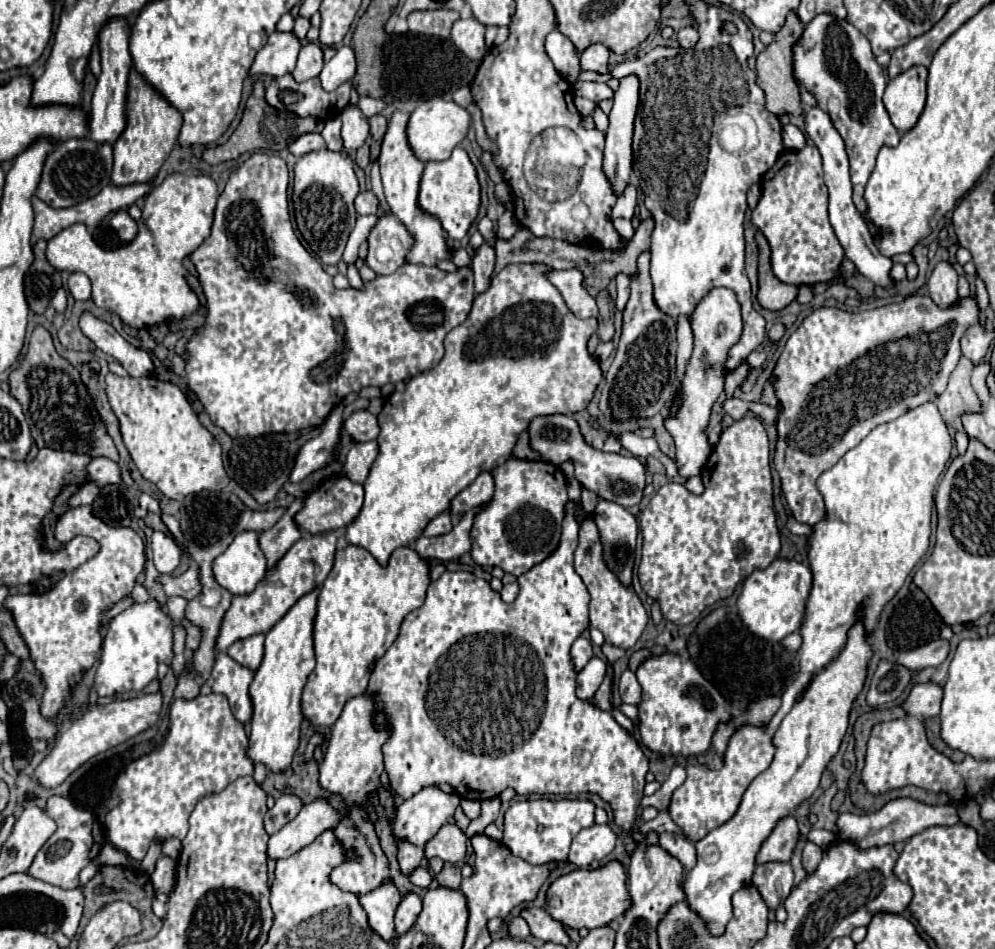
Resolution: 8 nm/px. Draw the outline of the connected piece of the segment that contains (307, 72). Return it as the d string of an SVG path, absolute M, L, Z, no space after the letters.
M306 43L300 49L300 57L298 57L298 65L294 69L294 79L296 81L306 81L312 77L318 77L324 65L324 53L322 47L316 43Z

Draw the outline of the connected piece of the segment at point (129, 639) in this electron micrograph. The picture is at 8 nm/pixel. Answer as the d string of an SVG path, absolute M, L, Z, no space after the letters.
M150 599L136 603L120 613L108 627L102 645L102 657L94 673L94 687L100 697L112 697L124 691L142 691L150 681L156 679L158 663L172 661L172 621L162 613L160 605Z

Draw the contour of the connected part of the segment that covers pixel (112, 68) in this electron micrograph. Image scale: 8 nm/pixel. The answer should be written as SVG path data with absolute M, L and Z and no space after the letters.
M112 19L104 25L100 33L100 53L102 53L102 75L94 89L92 111L90 111L90 139L98 143L114 143L122 129L126 127L126 79L130 71L130 51L128 51L128 35L130 27L124 19Z

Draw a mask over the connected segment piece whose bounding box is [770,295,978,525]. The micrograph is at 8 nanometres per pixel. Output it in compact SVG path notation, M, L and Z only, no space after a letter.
M928 295L906 297L900 303L860 313L822 307L802 321L802 325L788 337L770 377L782 407L776 423L778 443L774 451L774 467L796 521L816 525L826 517L826 505L816 487L816 479L836 465L836 461L856 447L876 425L888 423L944 393L948 377L962 357L960 339L974 323L978 323L974 297L960 299L960 303L950 309L940 309Z

